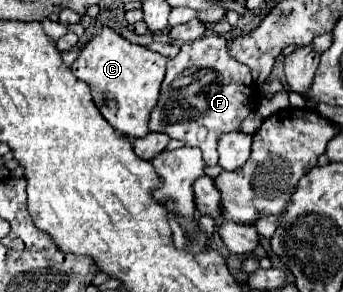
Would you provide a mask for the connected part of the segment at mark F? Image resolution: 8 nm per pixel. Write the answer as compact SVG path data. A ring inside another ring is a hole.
M216 34L182 44L178 56L168 60L160 100L150 112L148 122L150 132L162 132L170 138L184 140L188 146L200 148L208 166L218 164L218 136L240 130L240 122L244 116L254 112L258 98L258 88L250 76L250 70L228 54L226 44L228 40Z

